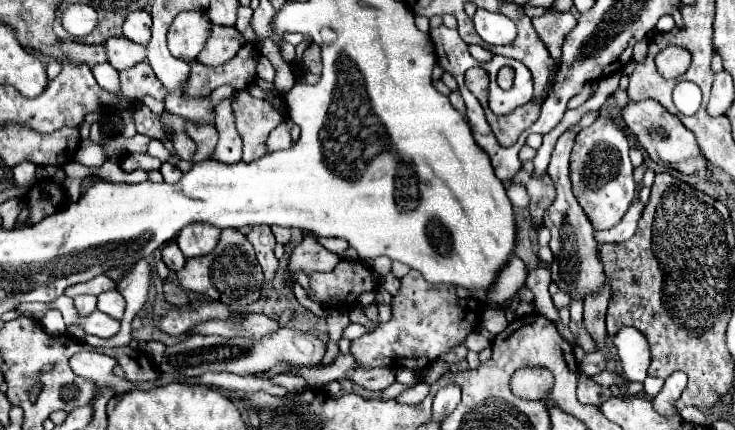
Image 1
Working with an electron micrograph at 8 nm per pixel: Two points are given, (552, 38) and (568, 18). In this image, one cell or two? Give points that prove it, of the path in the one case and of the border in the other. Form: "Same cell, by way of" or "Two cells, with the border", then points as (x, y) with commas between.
Same cell, by way of (563, 29)

